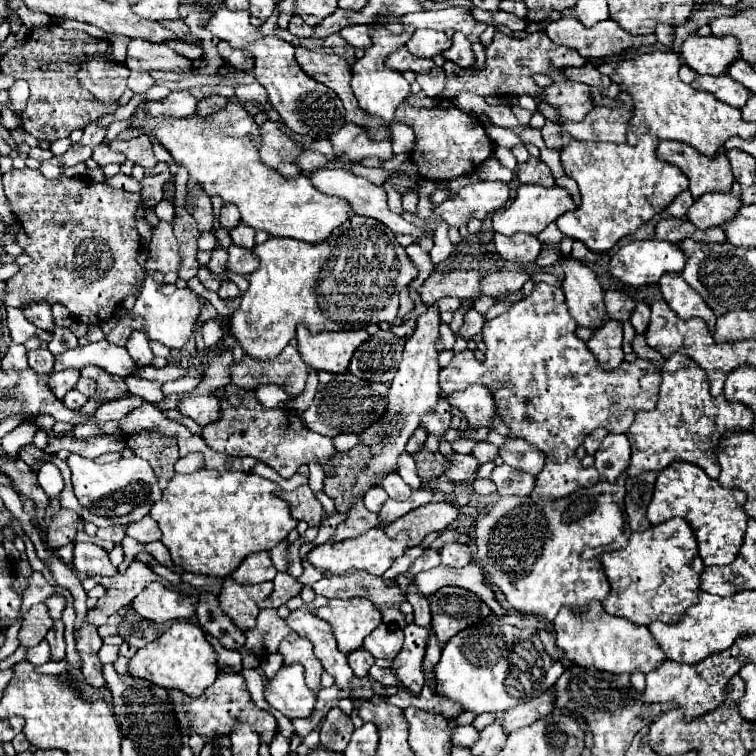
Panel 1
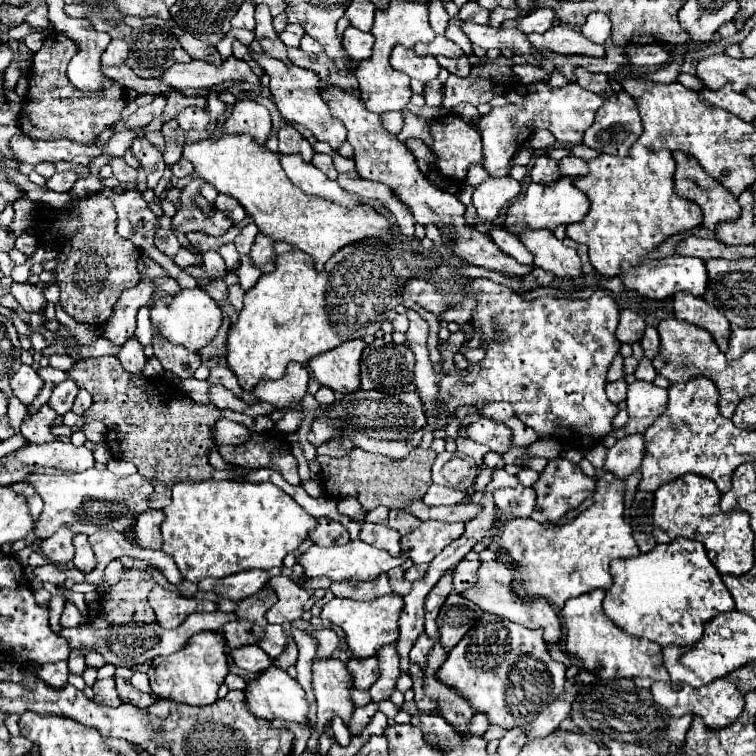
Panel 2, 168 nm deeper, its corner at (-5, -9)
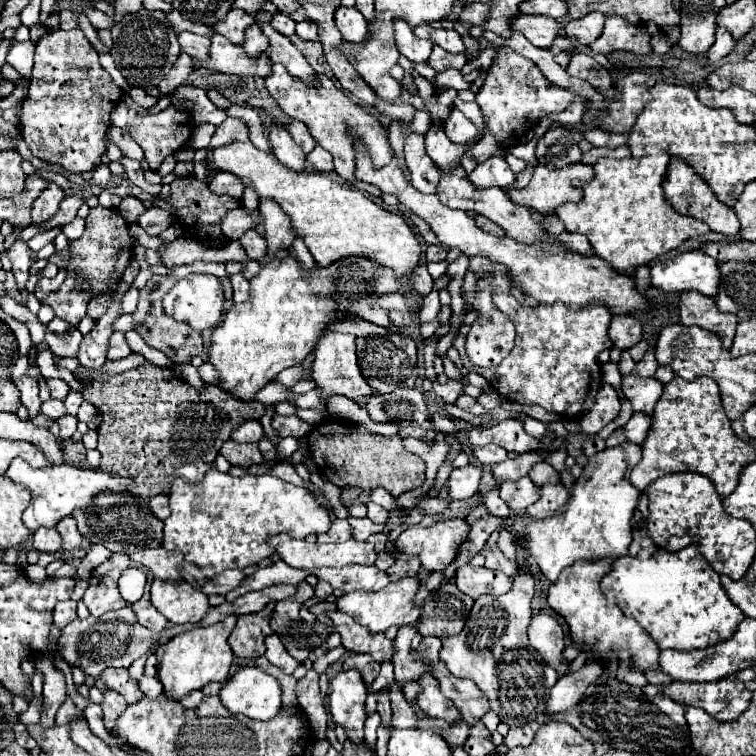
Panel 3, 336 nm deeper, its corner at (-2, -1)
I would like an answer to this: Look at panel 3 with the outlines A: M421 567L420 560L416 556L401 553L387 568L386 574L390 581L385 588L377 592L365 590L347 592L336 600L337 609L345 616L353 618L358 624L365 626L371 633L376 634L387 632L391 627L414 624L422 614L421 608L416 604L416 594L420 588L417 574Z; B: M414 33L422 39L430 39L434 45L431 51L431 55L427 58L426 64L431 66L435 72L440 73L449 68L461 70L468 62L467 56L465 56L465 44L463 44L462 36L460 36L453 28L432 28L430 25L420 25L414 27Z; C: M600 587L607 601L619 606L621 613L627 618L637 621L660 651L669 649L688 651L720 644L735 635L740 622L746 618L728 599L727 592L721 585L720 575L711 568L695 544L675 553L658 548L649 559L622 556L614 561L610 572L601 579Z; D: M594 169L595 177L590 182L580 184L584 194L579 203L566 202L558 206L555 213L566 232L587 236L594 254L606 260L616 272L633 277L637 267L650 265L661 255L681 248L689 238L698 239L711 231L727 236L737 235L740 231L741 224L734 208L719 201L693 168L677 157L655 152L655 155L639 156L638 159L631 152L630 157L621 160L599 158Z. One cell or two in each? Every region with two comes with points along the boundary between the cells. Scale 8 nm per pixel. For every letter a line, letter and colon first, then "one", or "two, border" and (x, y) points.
A: two, border (416, 577), (402, 577), (389, 581)
B: two, border (434, 45), (441, 45), (452, 53), (463, 53)
C: one
D: two, border (670, 157), (661, 182), (664, 197), (676, 211), (682, 215), (695, 217), (711, 230)

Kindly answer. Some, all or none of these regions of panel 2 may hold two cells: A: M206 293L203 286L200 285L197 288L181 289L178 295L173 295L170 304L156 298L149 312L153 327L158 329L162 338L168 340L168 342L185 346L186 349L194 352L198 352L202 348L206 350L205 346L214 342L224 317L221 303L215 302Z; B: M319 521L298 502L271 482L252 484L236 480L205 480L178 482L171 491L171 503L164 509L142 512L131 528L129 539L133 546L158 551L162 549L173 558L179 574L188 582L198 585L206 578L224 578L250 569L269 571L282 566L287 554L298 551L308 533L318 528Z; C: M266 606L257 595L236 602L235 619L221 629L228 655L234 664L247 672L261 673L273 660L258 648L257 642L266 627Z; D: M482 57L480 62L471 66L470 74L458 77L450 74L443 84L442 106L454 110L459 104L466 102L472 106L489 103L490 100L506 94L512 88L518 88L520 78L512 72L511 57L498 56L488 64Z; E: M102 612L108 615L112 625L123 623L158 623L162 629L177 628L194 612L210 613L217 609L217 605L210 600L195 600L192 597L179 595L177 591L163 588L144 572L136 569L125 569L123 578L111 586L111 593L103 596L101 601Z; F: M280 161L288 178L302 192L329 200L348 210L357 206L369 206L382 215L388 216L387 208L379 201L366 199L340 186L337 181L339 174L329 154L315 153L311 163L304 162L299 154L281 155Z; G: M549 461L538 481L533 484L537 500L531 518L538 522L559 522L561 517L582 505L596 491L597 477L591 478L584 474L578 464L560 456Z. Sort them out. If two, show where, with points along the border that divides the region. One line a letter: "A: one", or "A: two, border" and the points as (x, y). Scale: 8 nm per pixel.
A: one
B: two, border (163, 509), (164, 518), (160, 525), (162, 548)
C: two, border (256, 645), (248, 644), (245, 647), (228, 650)
D: one
E: two, border (154, 582), (146, 599), (153, 609), (155, 622)
F: two, border (310, 163), (313, 163), (329, 177), (336, 179)
G: one

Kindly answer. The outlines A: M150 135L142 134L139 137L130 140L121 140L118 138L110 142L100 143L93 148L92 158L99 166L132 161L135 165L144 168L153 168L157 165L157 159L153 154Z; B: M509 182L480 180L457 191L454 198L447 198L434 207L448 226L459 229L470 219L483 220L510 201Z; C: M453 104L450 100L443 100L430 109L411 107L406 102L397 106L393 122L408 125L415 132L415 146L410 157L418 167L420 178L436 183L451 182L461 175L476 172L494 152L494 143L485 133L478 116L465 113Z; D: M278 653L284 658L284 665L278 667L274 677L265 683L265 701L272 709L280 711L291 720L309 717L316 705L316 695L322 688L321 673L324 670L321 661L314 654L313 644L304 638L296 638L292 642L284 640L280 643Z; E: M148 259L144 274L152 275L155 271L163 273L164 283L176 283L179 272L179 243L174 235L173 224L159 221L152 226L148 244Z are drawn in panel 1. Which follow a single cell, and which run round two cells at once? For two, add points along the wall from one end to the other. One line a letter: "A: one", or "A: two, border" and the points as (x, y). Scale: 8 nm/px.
A: two, border (107, 142), (111, 149), (121, 152), (128, 159)
B: one
C: one
D: two, border (284, 665), (298, 662), (304, 669), (307, 685), (316, 694)
E: one

